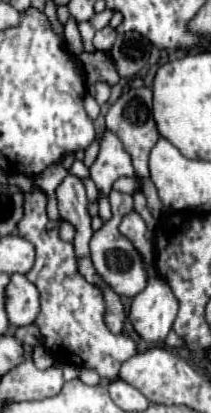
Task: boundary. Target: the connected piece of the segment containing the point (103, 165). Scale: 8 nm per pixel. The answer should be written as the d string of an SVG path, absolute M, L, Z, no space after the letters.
M104 132L100 154L96 162L90 168L90 178L96 182L96 188L100 192L108 194L112 190L112 184L120 176L134 176L134 166L130 154L124 150L120 138L112 132Z

